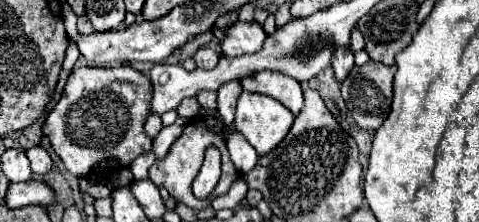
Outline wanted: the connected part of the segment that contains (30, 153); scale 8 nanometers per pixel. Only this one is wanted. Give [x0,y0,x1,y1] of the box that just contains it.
[25,147,51,175]

